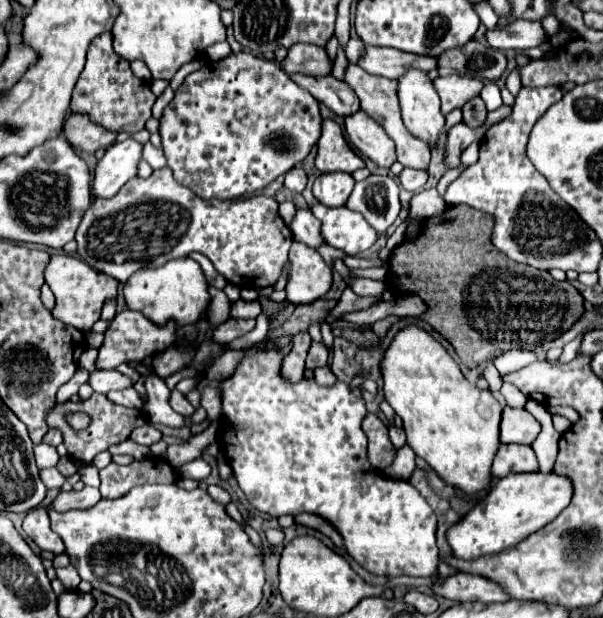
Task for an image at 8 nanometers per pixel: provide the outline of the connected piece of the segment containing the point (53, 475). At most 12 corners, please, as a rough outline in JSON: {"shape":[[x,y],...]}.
{"shape":[[56,467],[42,469],[42,481],[47,489],[62,489],[68,482],[80,479],[75,473],[64,477]]}

